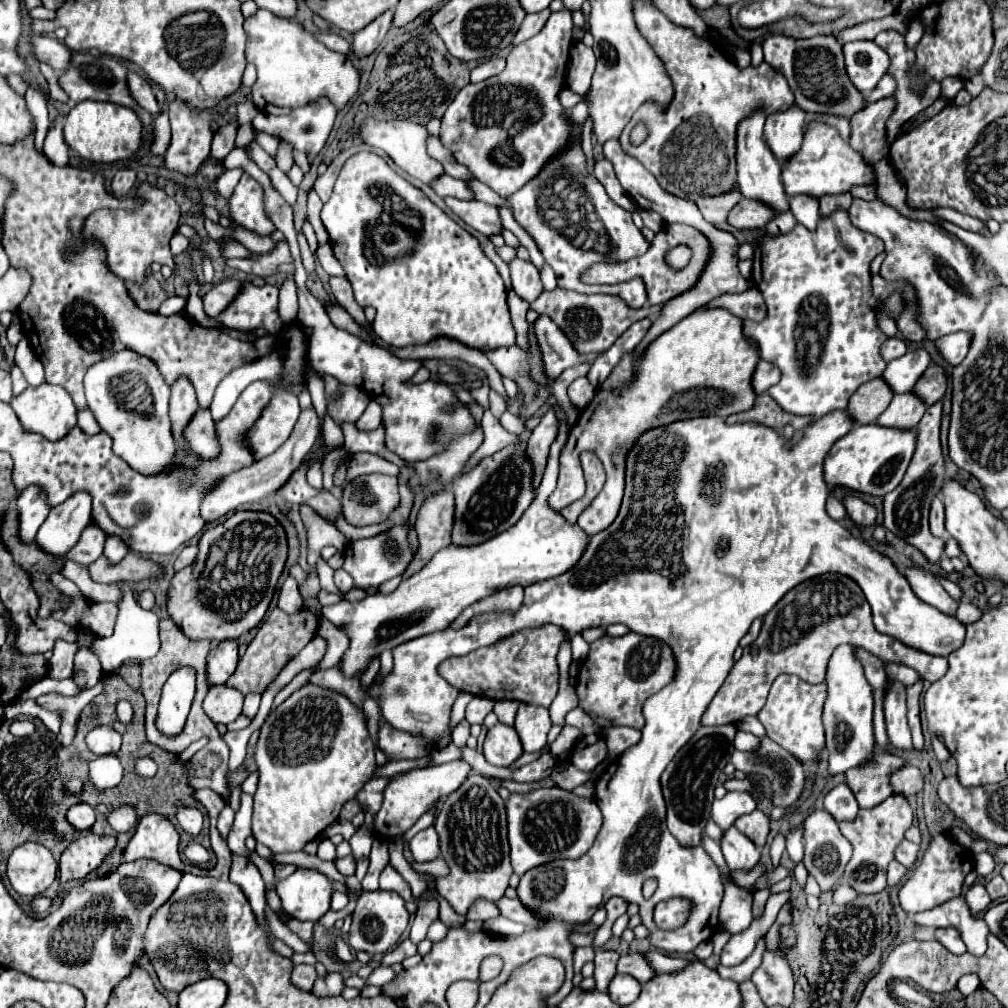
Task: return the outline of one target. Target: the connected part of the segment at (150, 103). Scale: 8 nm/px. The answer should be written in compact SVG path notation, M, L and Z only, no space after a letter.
M129 71L129 89L131 89L131 95L133 95L133 99L145 109L145 111L149 111L149 113L161 113L161 107L159 107L159 103L157 103L157 99L155 99L155 93L153 93L153 89L151 89L151 85L143 79L143 77L139 77L135 71Z

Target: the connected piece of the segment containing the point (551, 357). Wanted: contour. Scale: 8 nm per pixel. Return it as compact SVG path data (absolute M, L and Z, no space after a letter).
M541 315L535 323L535 333L543 351L545 371L549 379L555 379L561 375L563 369L579 365L579 363L591 363L597 355L579 355L573 349L573 343L565 337L565 333L555 325L555 321L547 315Z

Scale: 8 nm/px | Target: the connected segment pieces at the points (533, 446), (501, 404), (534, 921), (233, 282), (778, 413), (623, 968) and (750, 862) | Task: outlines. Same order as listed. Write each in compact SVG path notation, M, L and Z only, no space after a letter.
M549 411L549 413L545 413L541 423L533 429L533 433L529 437L527 455L529 455L529 459L535 467L535 487L541 483L545 463L547 463L547 455L549 455L549 445L553 443L555 435L557 435L557 429L559 429L559 421L557 421L555 413Z
M489 391L489 399L491 399L491 413L495 417L501 417L501 413L505 411L505 399L497 393L497 391Z
M499 899L499 903L495 903L499 913L511 921L517 921L517 923L523 923L527 927L537 927L541 921L535 917L535 913L531 913L527 907L523 907L523 903L519 899Z
M227 279L219 285L215 285L209 293L203 295L203 305L205 305L205 313L215 317L221 311L225 311L225 307L231 303L233 295L239 295L239 287L243 287L243 283L239 279Z
M757 395L755 405L749 411L743 413L735 413L731 417L727 417L727 423L743 423L743 421L757 421L763 423L767 427L773 427L775 431L781 431L783 425L791 423L795 429L805 427L805 419L809 417L801 417L801 415L791 415L787 411L783 411L775 399L771 399L771 395Z
M643 953L621 957L619 963L617 963L617 973L633 975L639 983L647 983L649 979L653 979L657 975L655 969L649 967L649 961L647 961L647 957Z
M735 827L723 831L719 845L729 869L751 869L761 859L761 851L755 847L755 843L751 843L751 839L747 839L747 835Z

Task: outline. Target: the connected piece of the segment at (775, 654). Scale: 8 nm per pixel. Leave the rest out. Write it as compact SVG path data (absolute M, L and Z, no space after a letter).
M827 573L799 583L799 587L793 587L767 613L759 637L743 649L743 657L733 665L725 683L703 713L702 725L739 723L747 715L757 715L763 709L771 683L781 673L799 675L807 683L821 683L825 679L831 651L841 643L863 647L885 663L901 663L913 667L923 679L931 683L947 673L945 657L935 657L911 649L897 639L879 633L871 619L871 607L865 601L859 585L845 575Z

